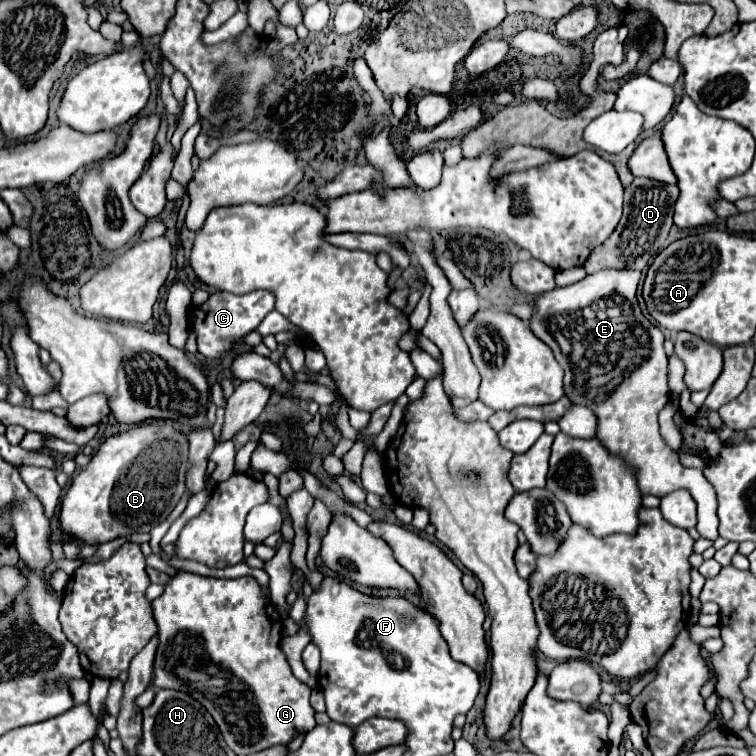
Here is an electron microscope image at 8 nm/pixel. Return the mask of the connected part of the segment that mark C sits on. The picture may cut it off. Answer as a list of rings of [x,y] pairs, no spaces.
[[[254,290],[242,296],[230,292],[214,292],[202,306],[192,306],[188,310],[190,330],[196,334],[198,352],[204,358],[218,360],[234,350],[234,346],[242,344],[242,338],[256,330],[256,326],[264,320],[268,312],[274,310],[274,296],[268,290]]]

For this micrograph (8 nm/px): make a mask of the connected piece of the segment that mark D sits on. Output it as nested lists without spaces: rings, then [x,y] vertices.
[[[634,178],[624,194],[624,214],[606,242],[596,246],[596,250],[584,262],[588,274],[604,268],[636,268],[642,270],[652,256],[656,256],[668,238],[674,214],[674,202],[678,198],[678,186],[660,184],[658,180]]]

